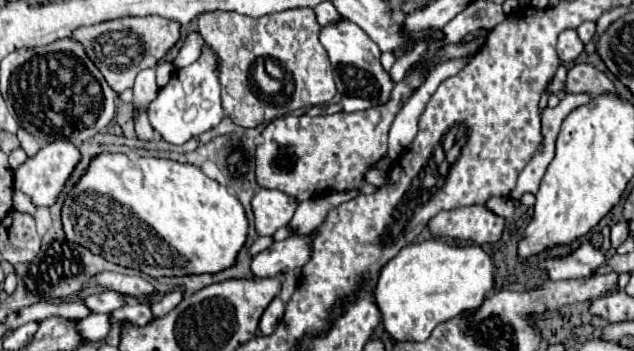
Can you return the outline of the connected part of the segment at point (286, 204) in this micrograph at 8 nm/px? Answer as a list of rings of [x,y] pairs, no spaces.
[[[258,190],[252,196],[254,228],[260,236],[272,236],[278,228],[286,226],[296,210],[294,198],[280,190]]]

